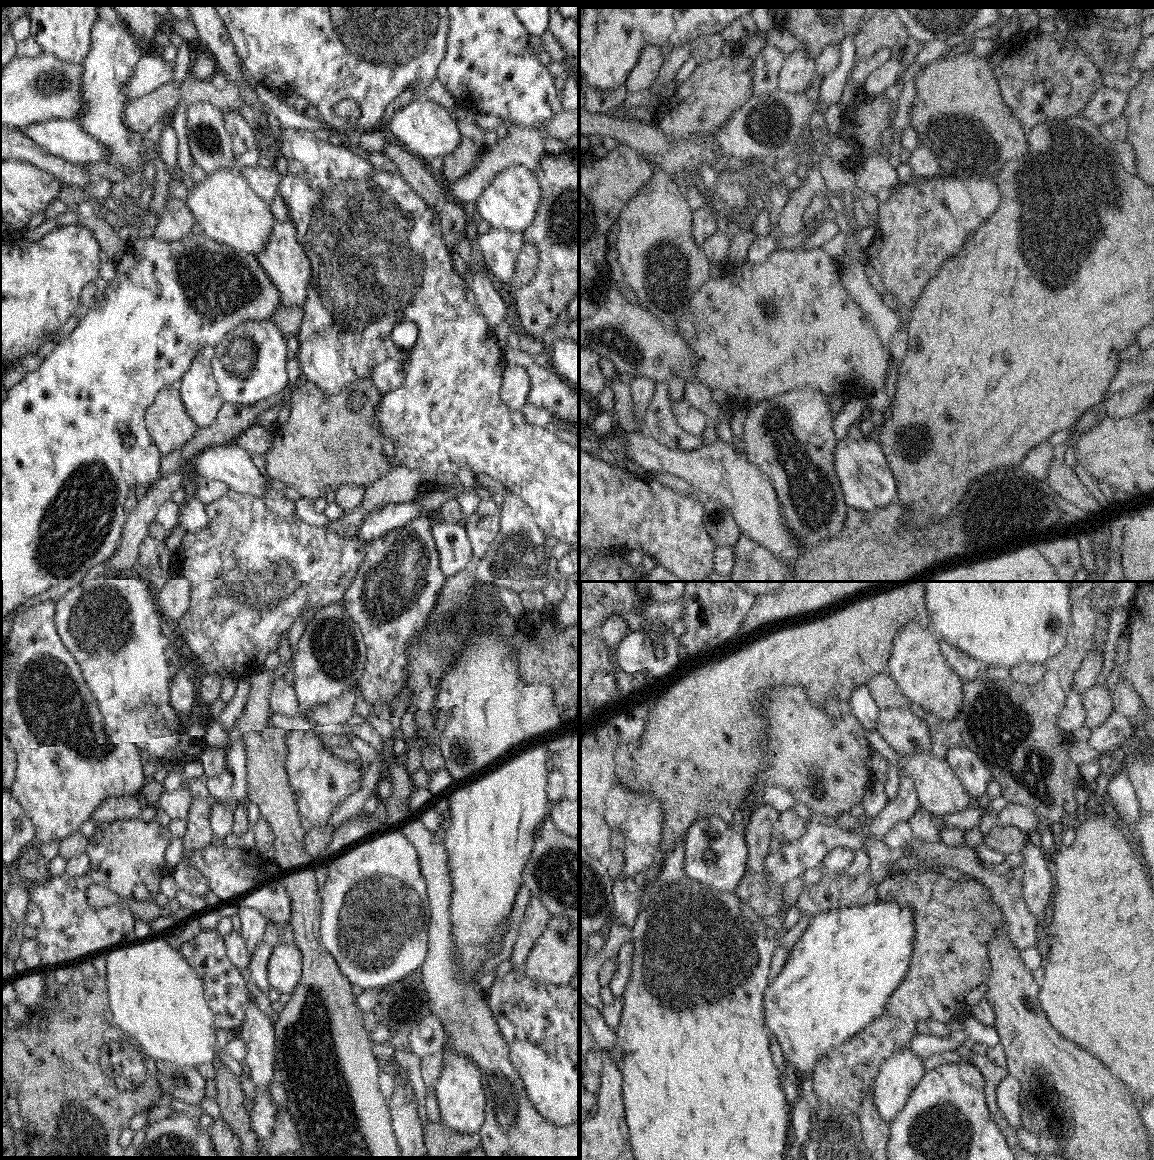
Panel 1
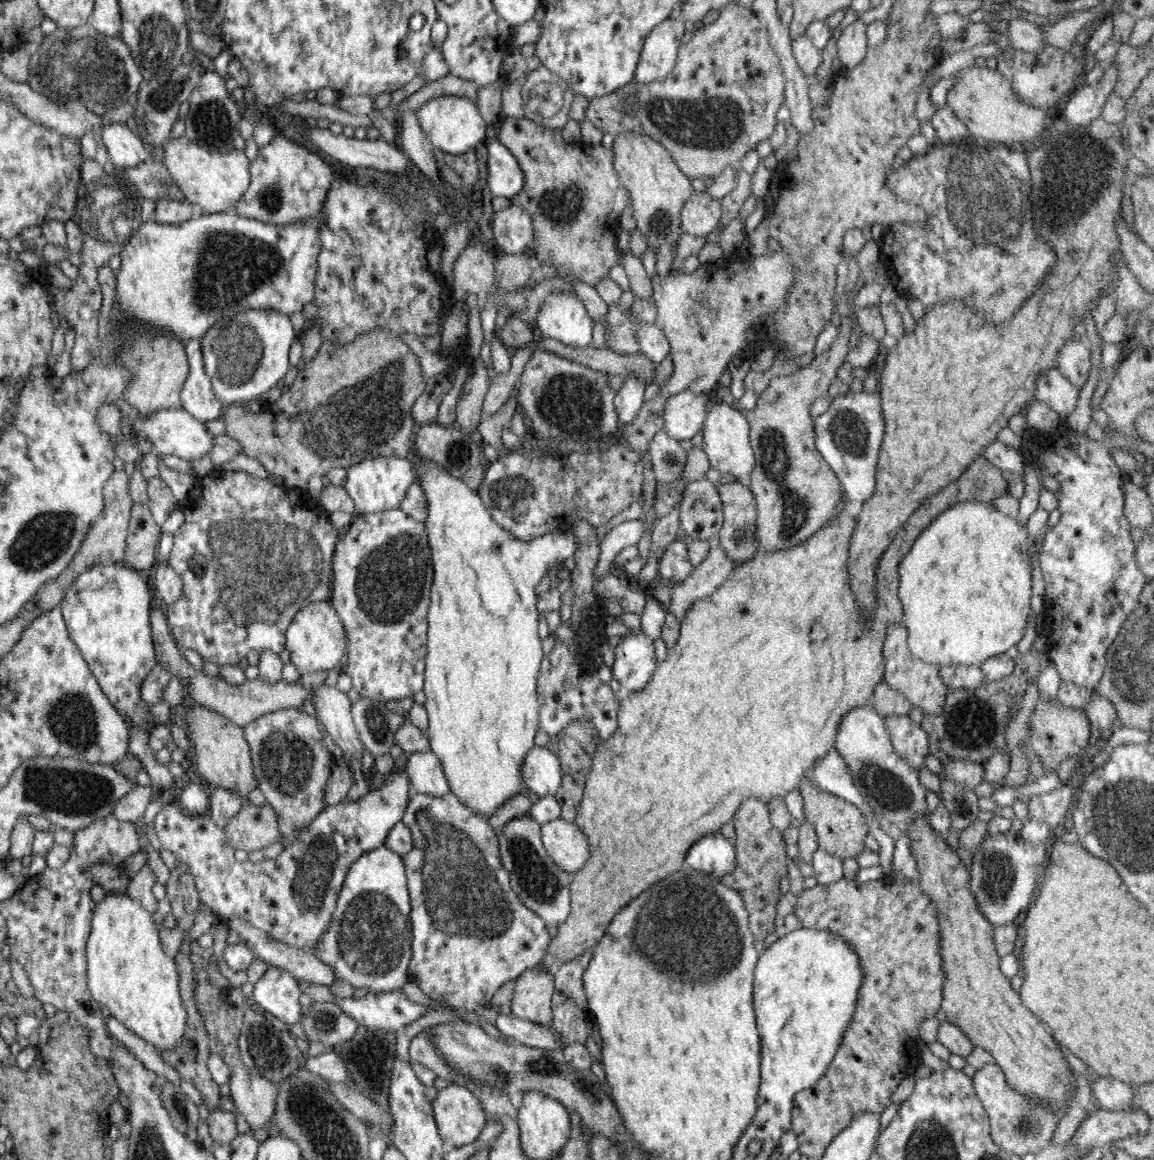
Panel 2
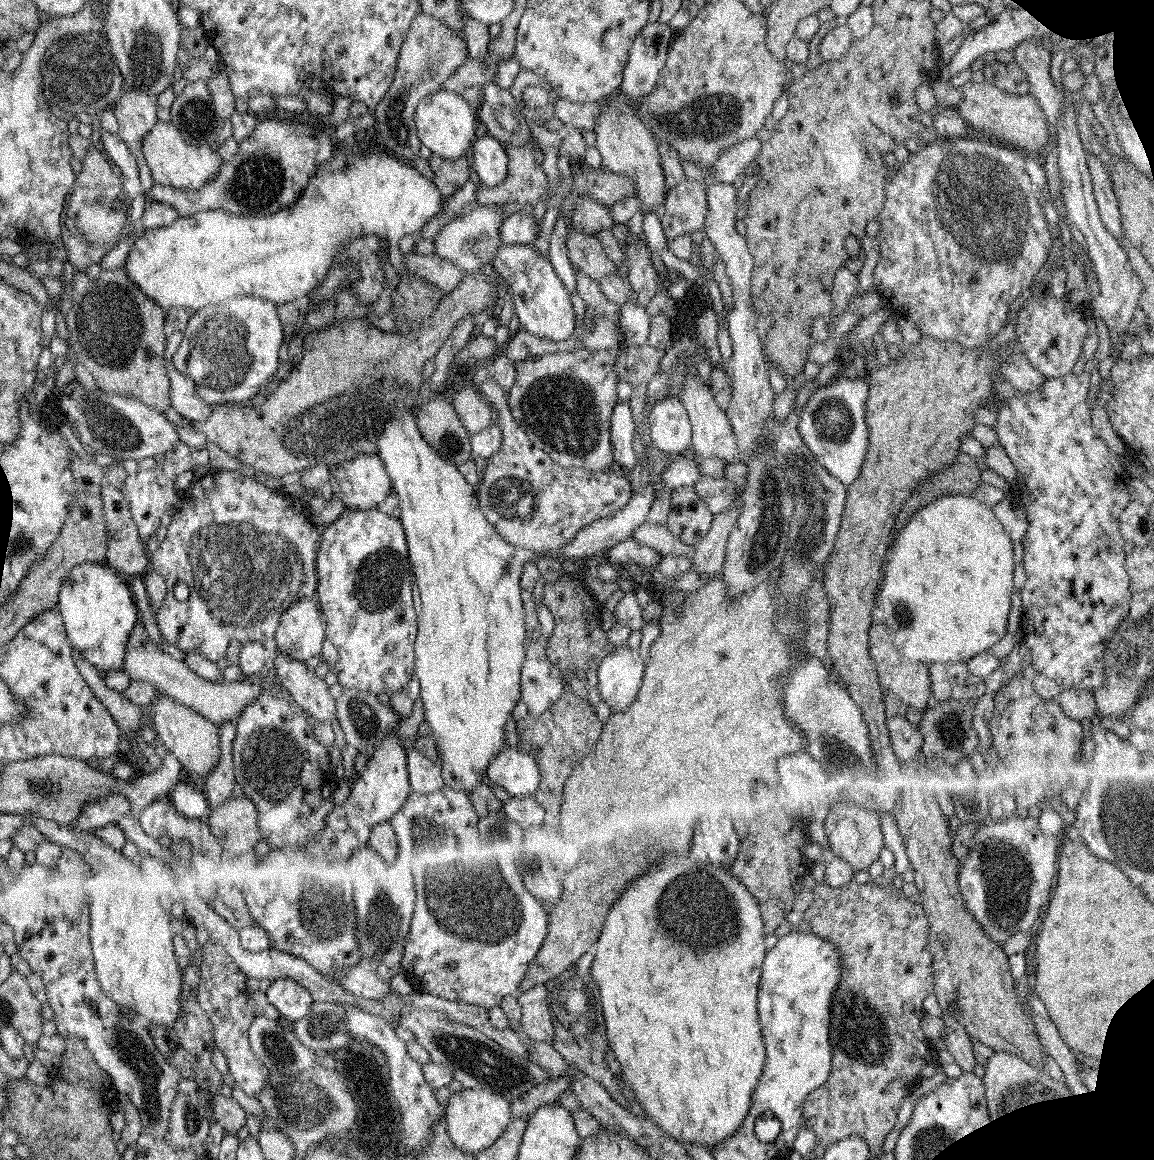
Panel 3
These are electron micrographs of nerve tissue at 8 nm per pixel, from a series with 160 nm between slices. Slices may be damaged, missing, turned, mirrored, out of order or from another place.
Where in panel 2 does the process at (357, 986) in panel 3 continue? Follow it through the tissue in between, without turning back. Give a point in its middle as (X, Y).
(305, 967)

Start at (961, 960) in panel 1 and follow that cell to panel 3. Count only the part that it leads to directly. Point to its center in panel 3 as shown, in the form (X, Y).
(878, 1046)

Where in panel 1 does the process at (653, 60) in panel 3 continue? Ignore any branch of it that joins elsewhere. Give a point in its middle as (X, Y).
(645, 74)

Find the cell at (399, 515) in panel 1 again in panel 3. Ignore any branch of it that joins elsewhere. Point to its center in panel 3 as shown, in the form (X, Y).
(362, 484)

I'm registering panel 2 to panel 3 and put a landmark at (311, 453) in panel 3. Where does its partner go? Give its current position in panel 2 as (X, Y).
(321, 452)

